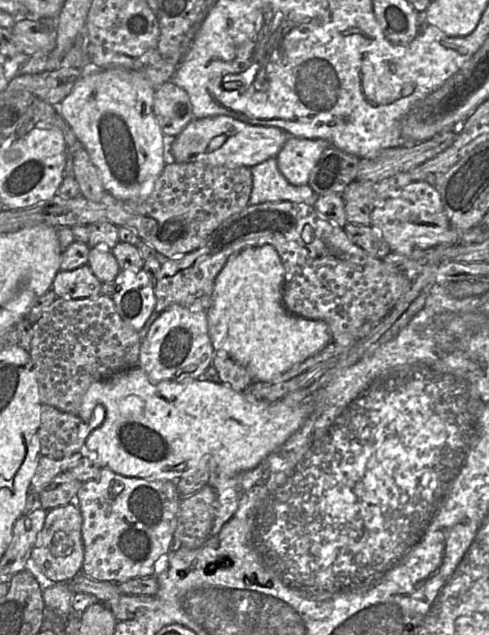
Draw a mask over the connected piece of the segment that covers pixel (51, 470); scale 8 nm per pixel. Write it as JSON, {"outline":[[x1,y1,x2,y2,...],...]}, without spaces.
{"outline":[[76,452,69,457,52,459,40,455,38,466,31,480,30,492,37,496,59,474,70,471,82,459,81,452]]}

